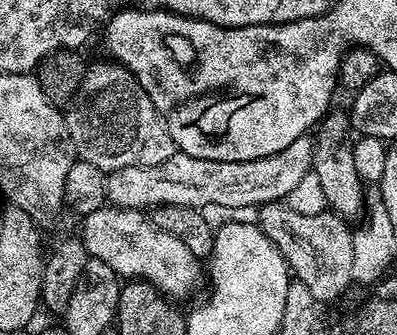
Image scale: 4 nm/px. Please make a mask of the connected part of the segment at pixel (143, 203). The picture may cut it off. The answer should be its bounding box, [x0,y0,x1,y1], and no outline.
[107,134,313,211]

